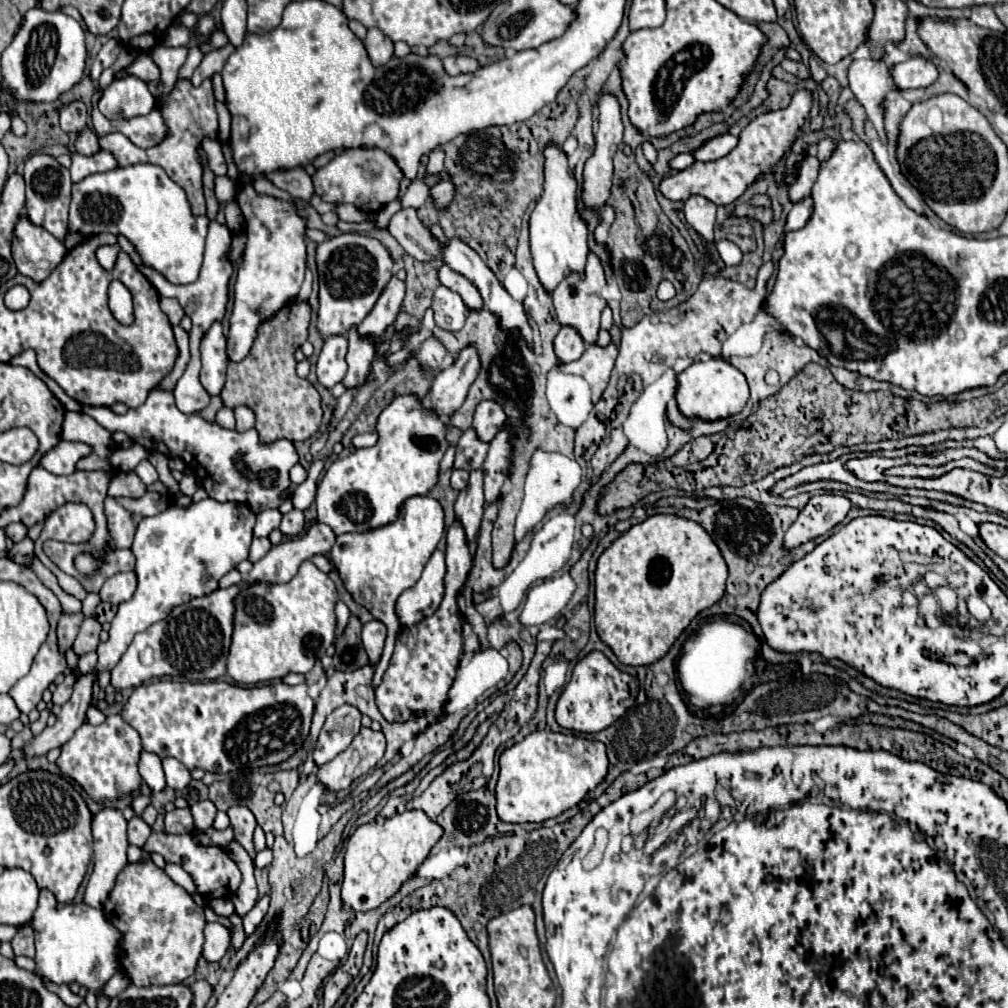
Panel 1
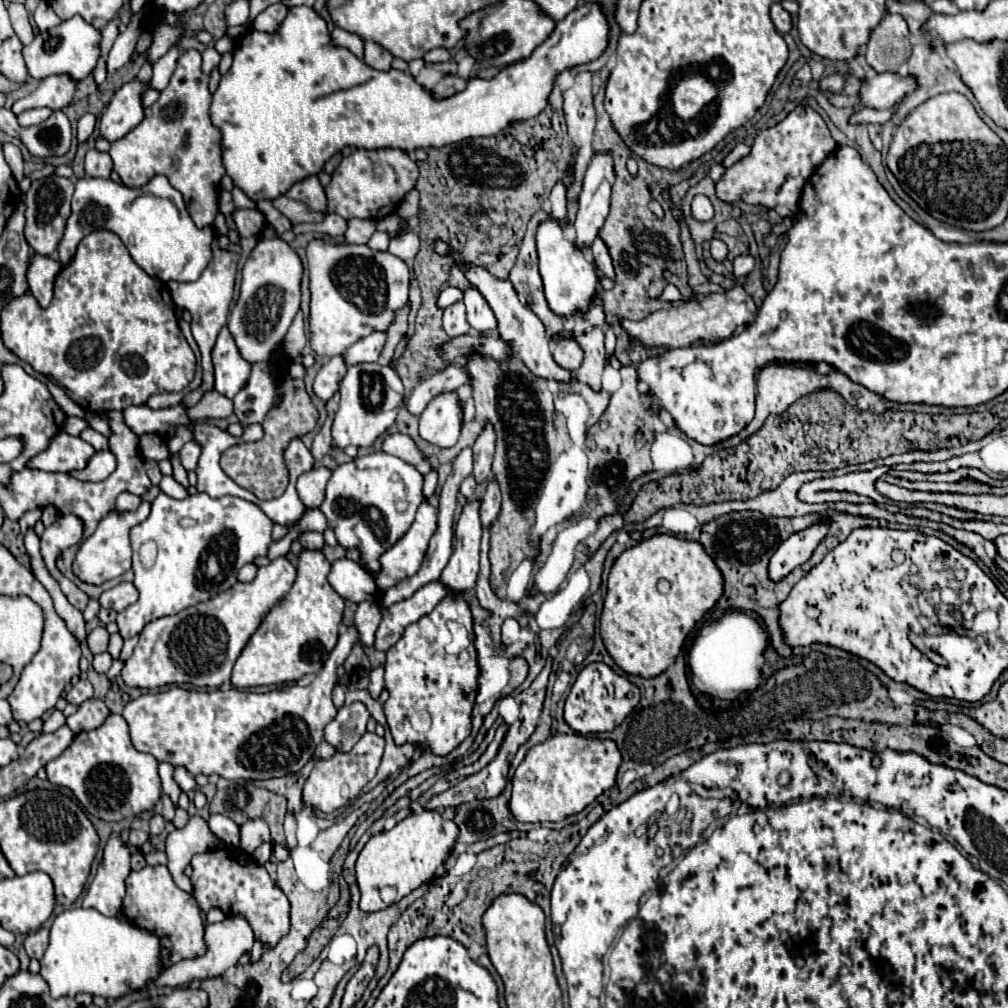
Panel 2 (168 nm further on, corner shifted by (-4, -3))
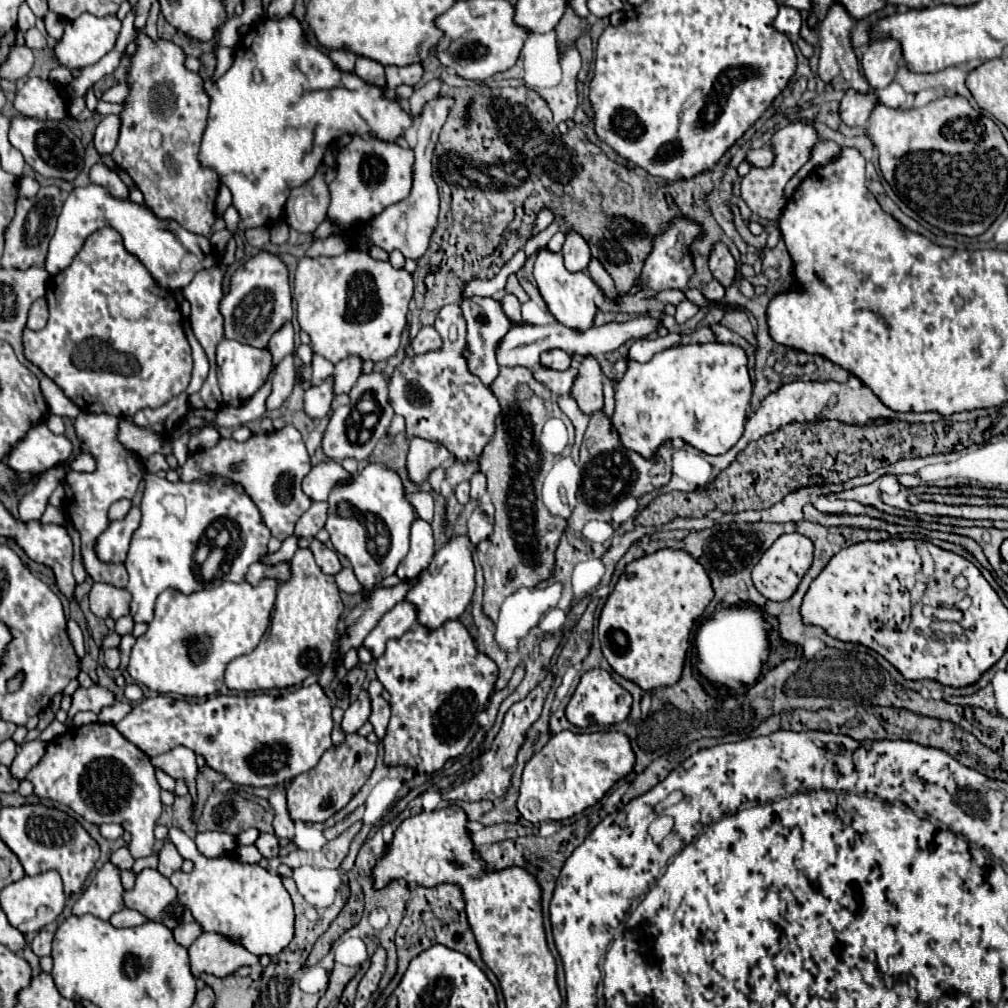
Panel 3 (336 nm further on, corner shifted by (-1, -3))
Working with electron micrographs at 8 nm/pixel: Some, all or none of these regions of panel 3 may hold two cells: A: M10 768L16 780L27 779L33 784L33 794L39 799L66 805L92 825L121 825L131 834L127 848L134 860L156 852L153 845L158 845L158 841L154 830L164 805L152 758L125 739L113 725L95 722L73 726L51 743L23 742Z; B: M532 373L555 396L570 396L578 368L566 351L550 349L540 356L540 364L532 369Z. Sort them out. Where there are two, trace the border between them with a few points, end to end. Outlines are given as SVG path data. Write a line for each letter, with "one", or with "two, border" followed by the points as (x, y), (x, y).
A: two, border (46, 743), (43, 754), (25, 775), (25, 778)
B: two, border (540, 365), (562, 371), (573, 365)

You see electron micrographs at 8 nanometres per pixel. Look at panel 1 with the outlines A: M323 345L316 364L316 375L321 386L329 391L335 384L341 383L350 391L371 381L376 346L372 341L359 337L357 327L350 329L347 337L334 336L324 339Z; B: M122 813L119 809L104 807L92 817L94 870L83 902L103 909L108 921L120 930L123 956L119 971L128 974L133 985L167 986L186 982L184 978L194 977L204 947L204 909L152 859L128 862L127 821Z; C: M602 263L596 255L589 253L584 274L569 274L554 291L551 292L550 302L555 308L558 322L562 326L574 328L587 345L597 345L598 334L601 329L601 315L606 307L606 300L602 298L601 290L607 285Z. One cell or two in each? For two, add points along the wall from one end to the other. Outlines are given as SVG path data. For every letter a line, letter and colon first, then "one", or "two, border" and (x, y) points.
A: two, border (347, 337), (348, 347), (345, 353), (346, 371), (341, 382)
B: two, border (129, 863), (117, 874), (115, 884), (102, 905), (103, 908)
C: one

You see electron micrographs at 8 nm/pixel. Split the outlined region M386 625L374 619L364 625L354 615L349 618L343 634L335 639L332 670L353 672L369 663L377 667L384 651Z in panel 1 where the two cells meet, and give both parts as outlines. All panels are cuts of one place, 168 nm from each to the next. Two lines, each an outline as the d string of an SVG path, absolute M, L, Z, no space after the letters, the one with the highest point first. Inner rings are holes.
M355 615L351 616L343 634L335 639L332 670L353 672L369 664L361 639L362 630L363 624L360 620Z
M374 619L363 625L361 639L366 649L369 663L372 667L377 667L384 651L387 636L386 625Z

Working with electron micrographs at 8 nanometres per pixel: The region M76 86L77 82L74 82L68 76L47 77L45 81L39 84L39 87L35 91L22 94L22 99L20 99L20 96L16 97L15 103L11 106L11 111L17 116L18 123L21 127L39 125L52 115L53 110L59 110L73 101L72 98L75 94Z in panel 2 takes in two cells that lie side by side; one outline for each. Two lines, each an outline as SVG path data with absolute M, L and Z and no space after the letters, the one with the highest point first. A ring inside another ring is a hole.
M51 76L39 84L39 87L30 93L16 97L15 103L11 106L14 115L19 116L29 109L48 107L59 110L73 101L73 95L77 82L68 76Z
M48 107L29 109L17 116L18 123L21 127L32 127L39 125L45 119L48 119L52 115L53 109Z

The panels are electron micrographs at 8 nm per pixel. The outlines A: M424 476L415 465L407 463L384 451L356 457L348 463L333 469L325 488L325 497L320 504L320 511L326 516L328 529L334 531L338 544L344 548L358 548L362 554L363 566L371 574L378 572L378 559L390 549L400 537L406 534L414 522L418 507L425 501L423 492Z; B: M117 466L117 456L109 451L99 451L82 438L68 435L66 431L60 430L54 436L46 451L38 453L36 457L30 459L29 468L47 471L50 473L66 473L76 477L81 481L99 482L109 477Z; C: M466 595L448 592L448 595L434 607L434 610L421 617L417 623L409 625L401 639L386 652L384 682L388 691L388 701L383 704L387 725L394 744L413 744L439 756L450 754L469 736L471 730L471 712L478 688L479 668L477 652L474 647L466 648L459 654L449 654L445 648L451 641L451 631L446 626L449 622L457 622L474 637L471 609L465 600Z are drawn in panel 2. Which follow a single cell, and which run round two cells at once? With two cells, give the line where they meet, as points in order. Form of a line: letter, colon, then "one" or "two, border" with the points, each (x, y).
A: one
B: two, border (97, 452), (87, 461), (83, 468), (72, 470), (69, 473)
C: one

